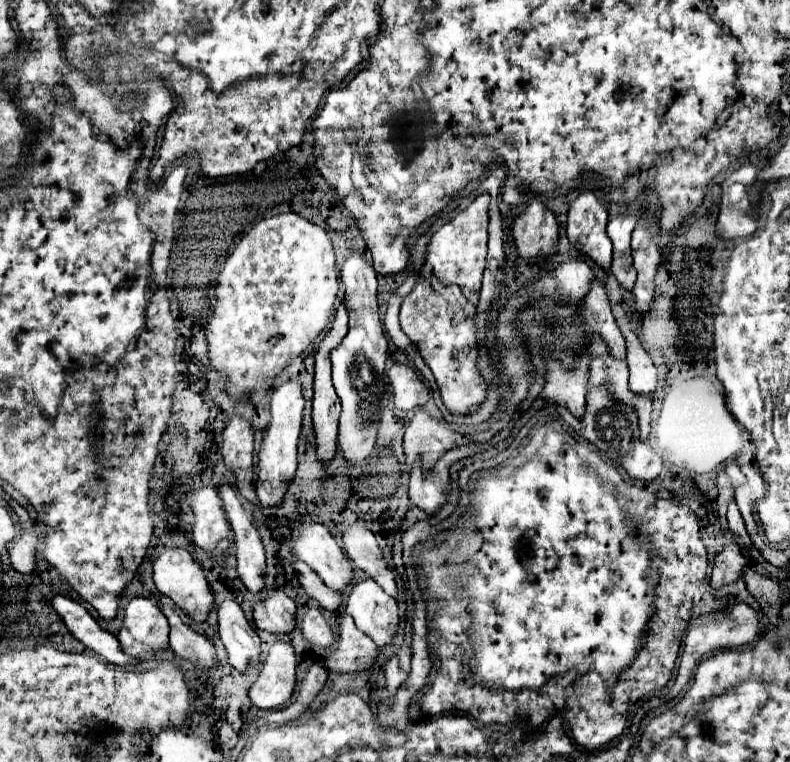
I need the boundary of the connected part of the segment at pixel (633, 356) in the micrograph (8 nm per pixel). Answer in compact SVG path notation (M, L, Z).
M612 303L612 313L616 317L616 323L626 339L626 361L630 369L630 391L634 395L652 395L656 389L656 367L646 353L646 349L640 345L638 337L632 333L630 323L618 303Z

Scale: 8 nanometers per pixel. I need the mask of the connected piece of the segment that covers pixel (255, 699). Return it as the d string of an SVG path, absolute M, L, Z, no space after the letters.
M276 641L266 655L250 699L260 709L274 709L290 701L296 687L296 655L290 643Z

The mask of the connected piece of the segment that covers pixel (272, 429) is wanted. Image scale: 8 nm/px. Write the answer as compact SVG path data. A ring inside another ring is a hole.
M288 381L272 393L272 421L260 447L260 473L256 481L256 493L264 507L280 505L282 497L286 495L296 475L296 449L302 429L302 409L304 409L304 397L298 381Z

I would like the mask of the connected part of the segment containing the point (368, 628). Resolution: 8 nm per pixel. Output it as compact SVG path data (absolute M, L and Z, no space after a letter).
M366 579L352 587L346 613L354 619L360 631L374 639L378 647L392 645L400 623L400 613L396 601L386 595L376 581Z

